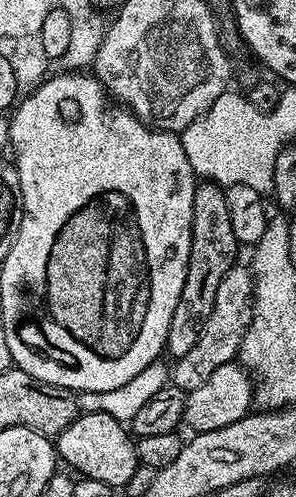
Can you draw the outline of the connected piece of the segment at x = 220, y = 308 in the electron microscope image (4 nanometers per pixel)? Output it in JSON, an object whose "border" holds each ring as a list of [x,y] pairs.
{"border":[[[235,265],[228,269],[228,273],[224,273],[220,289],[216,289],[216,305],[212,305],[212,314],[209,315],[208,321],[204,321],[200,341],[196,341],[196,345],[173,364],[173,386],[189,393],[192,389],[204,385],[204,381],[208,381],[208,377],[212,377],[212,373],[216,373],[220,365],[235,362],[252,316],[254,316],[254,275],[250,272],[249,266]]]}

